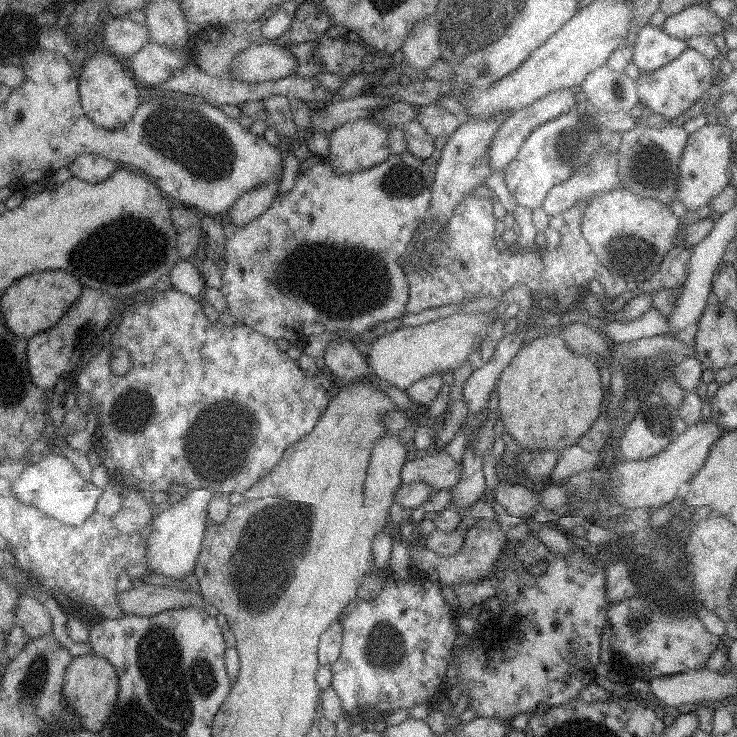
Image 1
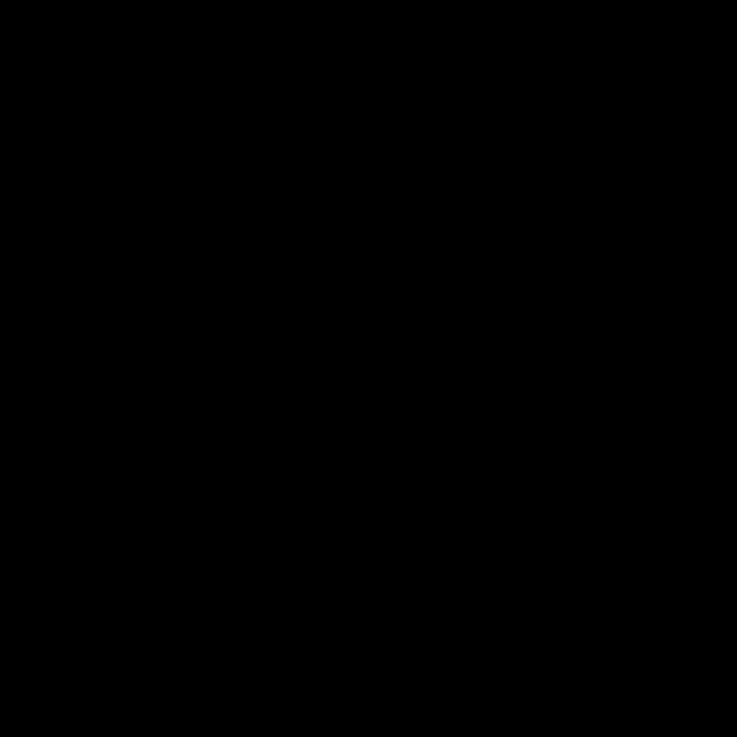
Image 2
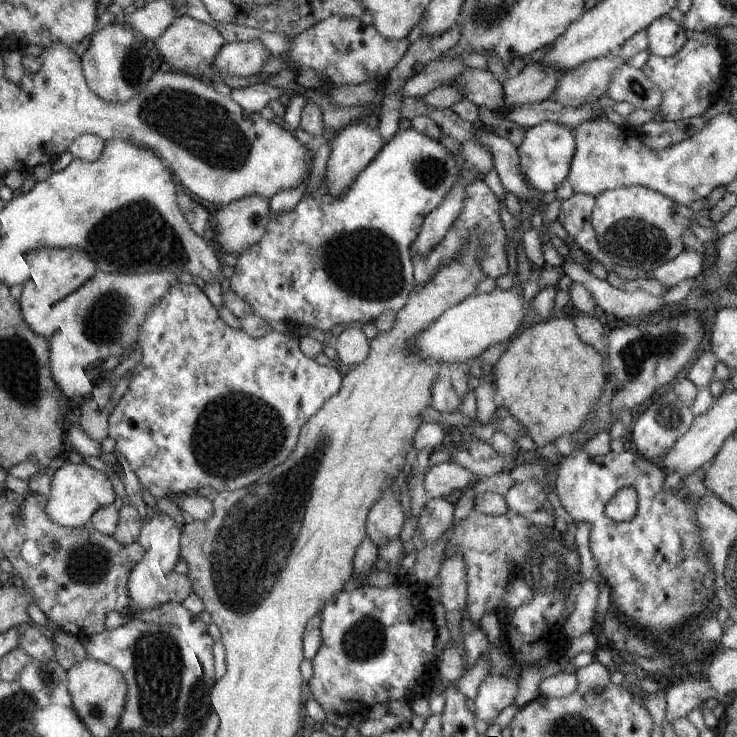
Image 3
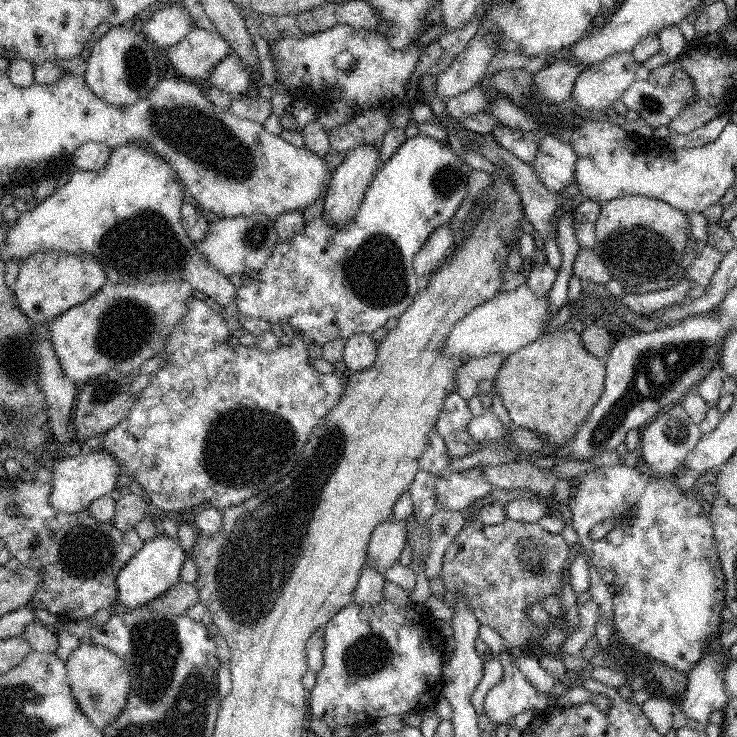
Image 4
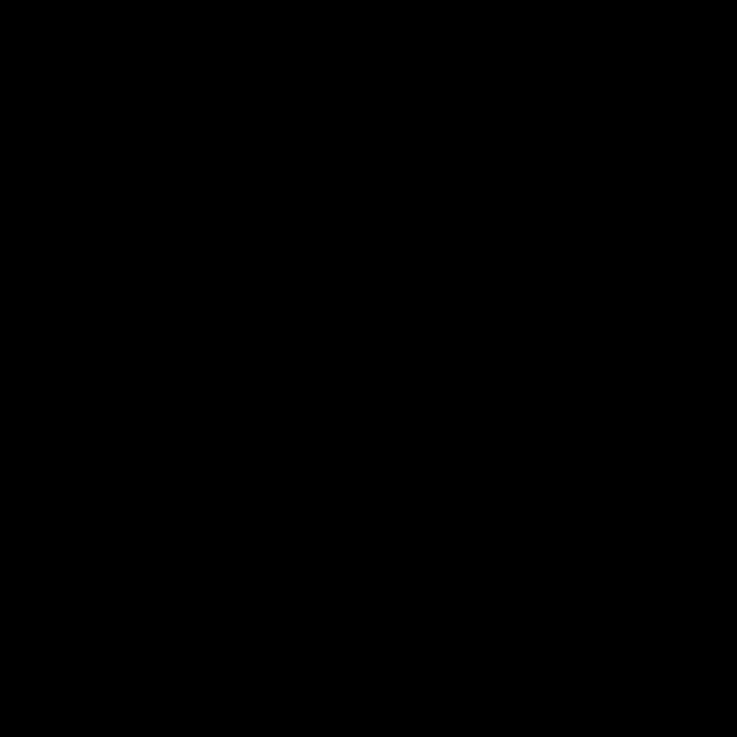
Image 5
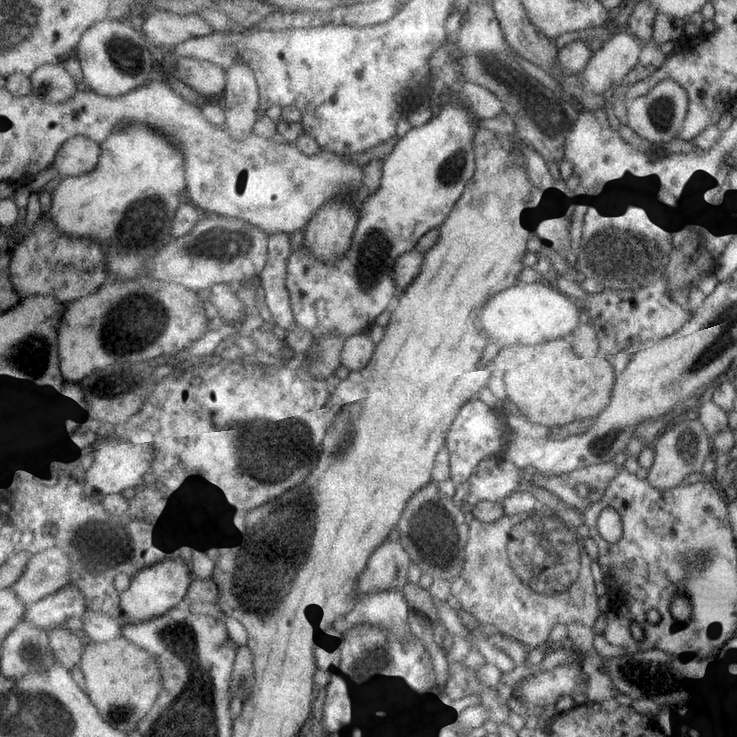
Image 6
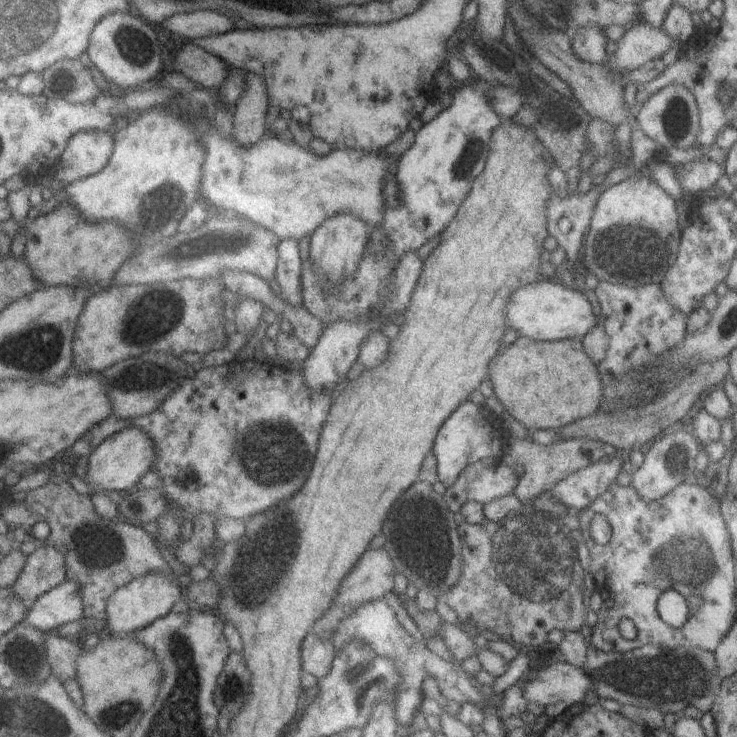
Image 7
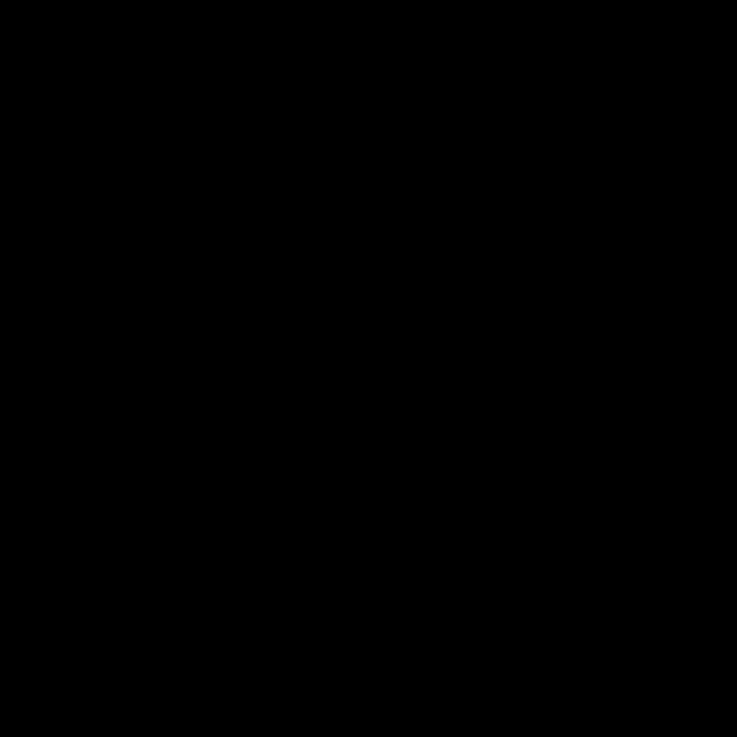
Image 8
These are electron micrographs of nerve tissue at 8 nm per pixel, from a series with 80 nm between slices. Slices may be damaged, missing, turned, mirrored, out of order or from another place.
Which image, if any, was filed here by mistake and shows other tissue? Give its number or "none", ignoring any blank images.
none

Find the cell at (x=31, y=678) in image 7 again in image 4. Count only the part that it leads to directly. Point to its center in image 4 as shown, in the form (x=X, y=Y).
(x=10, y=653)

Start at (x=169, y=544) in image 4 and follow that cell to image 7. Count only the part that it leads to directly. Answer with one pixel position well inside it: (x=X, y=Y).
(x=135, y=606)

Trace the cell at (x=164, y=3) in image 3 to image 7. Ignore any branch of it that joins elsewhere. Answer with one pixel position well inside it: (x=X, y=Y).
(x=190, y=26)

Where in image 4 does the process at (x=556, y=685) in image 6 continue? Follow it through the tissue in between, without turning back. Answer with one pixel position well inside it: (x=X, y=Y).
(x=512, y=696)

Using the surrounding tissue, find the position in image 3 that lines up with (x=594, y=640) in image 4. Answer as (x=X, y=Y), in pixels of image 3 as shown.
(x=589, y=629)

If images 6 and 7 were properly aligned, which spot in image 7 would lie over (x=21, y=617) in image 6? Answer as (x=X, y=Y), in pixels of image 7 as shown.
(x=10, y=620)

